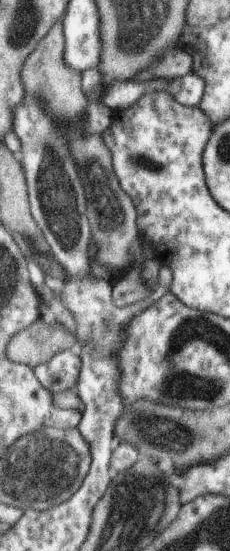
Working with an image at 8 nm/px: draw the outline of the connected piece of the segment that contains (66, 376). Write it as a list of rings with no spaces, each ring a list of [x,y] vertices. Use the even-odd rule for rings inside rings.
[[[67,349],[52,358],[50,362],[40,364],[38,368],[35,368],[35,371],[44,386],[56,394],[64,393],[74,384],[79,384],[83,364],[84,360],[80,355],[72,352],[71,349]]]

